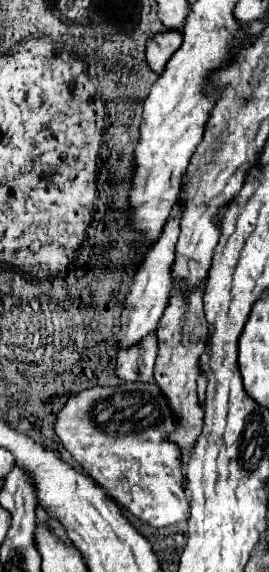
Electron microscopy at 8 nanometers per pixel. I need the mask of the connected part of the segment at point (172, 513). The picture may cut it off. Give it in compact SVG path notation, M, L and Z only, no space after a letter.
M129 382L117 388L89 388L71 396L65 408L57 414L55 432L73 454L73 458L87 470L87 474L101 484L109 496L113 496L121 506L125 506L139 520L161 528L169 524L179 524L189 520L191 508L185 492L183 474L183 454L177 442L169 440L169 434L179 428L177 416L167 402L167 396L155 382Z

